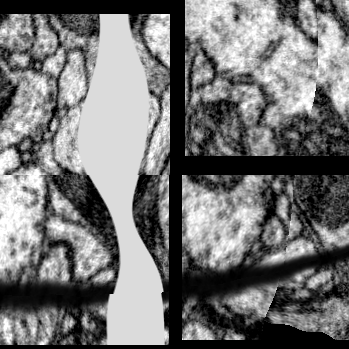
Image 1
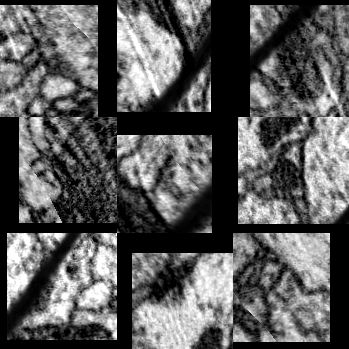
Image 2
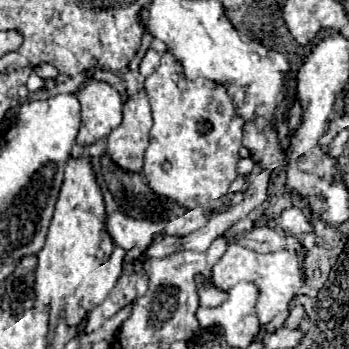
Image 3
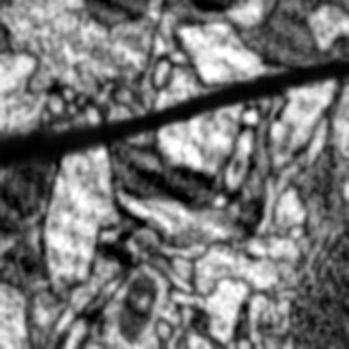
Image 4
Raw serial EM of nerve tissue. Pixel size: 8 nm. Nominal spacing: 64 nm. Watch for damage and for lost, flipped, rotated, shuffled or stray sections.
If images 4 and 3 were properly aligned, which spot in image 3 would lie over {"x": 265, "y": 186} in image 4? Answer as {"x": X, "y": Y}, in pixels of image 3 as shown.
{"x": 282, "y": 197}

